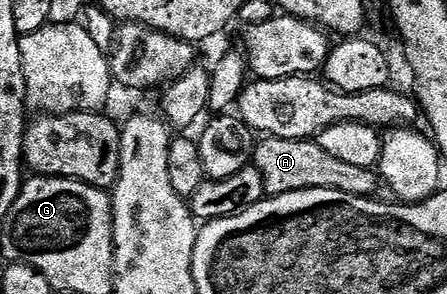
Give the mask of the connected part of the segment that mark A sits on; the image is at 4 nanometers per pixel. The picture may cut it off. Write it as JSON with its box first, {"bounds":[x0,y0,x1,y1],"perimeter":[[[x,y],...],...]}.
{"bounds":[253,136,377,196],"perimeter":[[[263,136],[254,143],[253,165],[260,170],[264,188],[268,195],[284,194],[305,188],[325,188],[340,190],[346,194],[371,196],[376,193],[377,174],[374,169],[367,169],[357,164],[345,163],[319,146],[318,141],[298,138],[285,140]]]}

